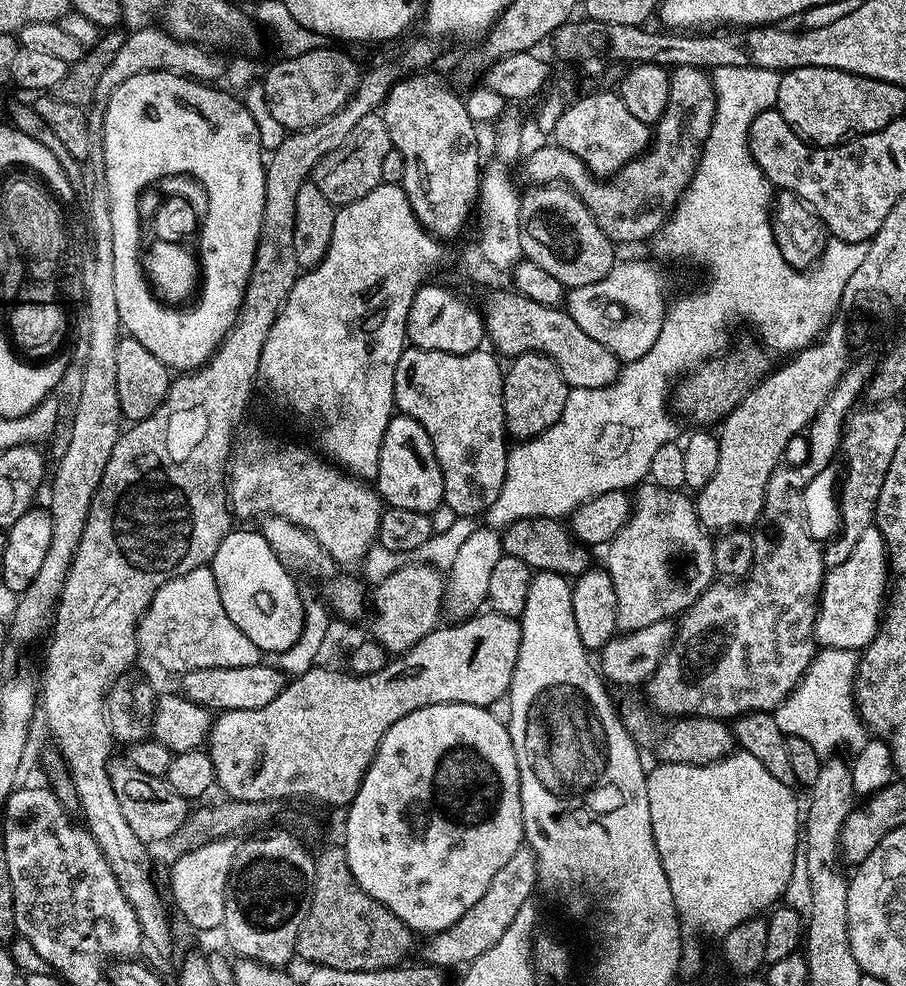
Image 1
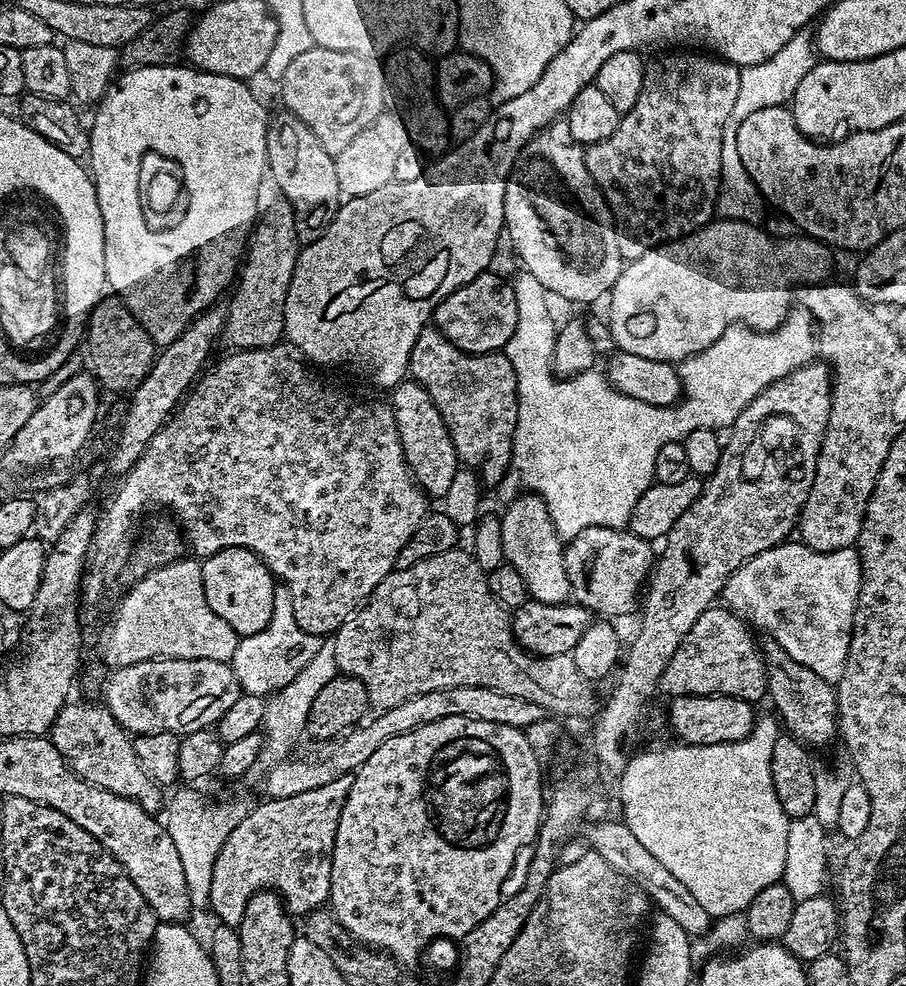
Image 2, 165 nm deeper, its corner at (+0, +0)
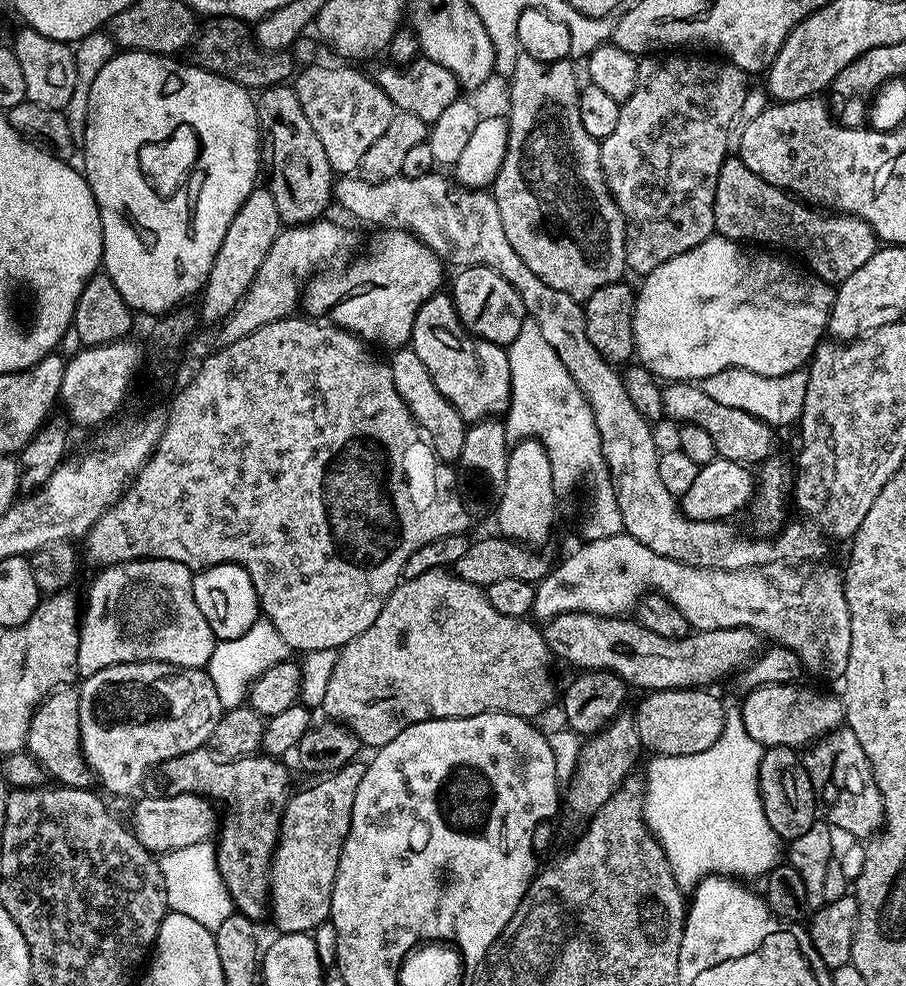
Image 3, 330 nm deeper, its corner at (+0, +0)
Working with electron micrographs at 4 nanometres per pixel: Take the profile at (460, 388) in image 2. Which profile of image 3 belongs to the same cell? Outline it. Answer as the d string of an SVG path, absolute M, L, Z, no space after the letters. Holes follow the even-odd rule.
M451 295L431 296L421 306L414 318L410 347L422 358L426 370L430 370L434 386L442 390L464 421L475 422L507 413L512 399L507 351L501 345L473 336L458 318Z

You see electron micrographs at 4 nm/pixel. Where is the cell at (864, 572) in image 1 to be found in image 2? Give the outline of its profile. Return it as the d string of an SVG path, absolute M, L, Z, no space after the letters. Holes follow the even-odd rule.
M785 542L777 544L770 550L762 550L762 554L758 554L754 558L750 558L738 570L734 570L734 574L729 576L727 582L724 583L722 593L723 607L729 612L735 612L737 616L743 618L749 625L755 629L761 628L765 637L775 639L791 658L800 662L807 669L812 670L818 676L829 684L835 684L842 678L842 670L846 666L846 654L850 650L850 638L852 637L852 623L854 622L854 610L858 602L858 594L860 593L860 583L862 582L862 566L860 565L860 554L855 547L843 548L842 550L834 550L833 552L815 552L812 548L807 548L802 542Z

